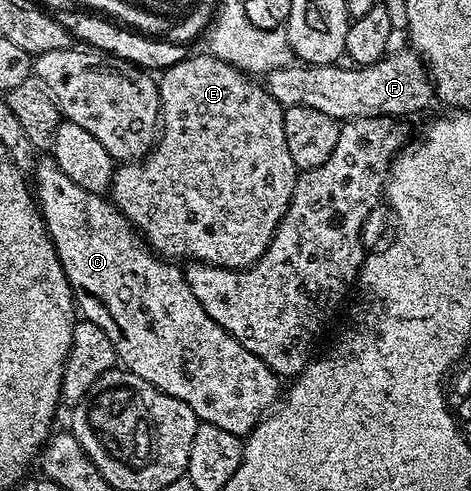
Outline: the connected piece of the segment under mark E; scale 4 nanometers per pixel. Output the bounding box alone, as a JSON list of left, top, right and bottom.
[109,54,297,268]

